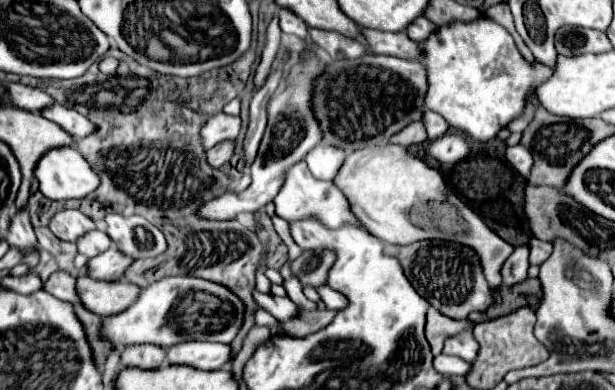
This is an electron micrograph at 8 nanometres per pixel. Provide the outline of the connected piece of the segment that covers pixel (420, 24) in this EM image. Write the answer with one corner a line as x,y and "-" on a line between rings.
419,17
415,23
409,25
407,35
409,35
413,41
421,43
421,41
425,41
429,35
433,35
437,29
439,29
439,27
437,27
435,23
431,23
427,17

